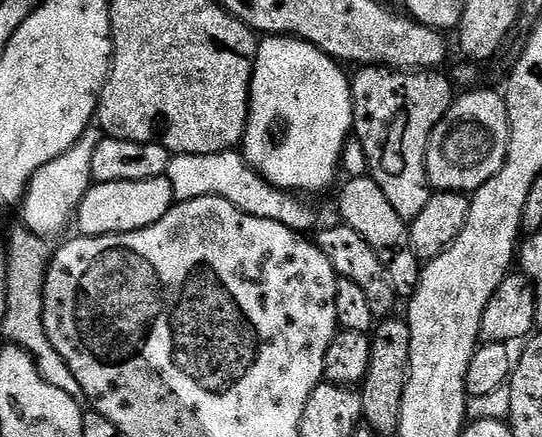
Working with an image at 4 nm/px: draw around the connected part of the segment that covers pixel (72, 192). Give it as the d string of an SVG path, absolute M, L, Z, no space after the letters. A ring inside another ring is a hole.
M93 124L86 132L58 160L50 160L50 164L42 164L38 172L28 181L28 191L24 193L22 207L24 206L23 225L39 238L51 239L52 234L60 234L73 221L77 207L82 204L82 196L86 196L89 188L94 185L92 181L92 164L94 148L98 148L102 137L99 125Z

